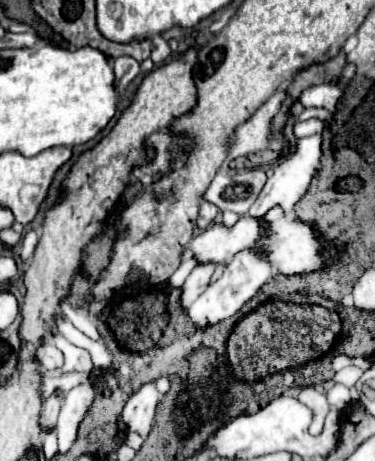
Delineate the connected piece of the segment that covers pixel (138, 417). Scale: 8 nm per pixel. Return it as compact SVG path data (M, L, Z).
M156 382L142 384L124 406L124 412L122 412L124 424L130 430L138 432L142 438L146 438L152 428L158 400L160 400L160 392L156 390Z

